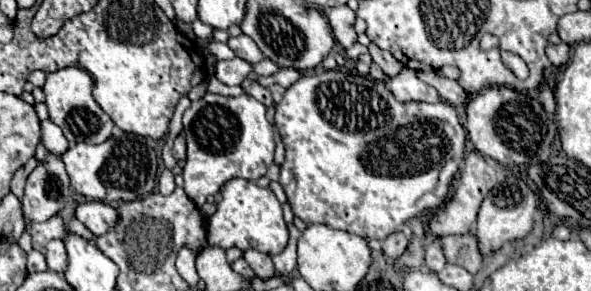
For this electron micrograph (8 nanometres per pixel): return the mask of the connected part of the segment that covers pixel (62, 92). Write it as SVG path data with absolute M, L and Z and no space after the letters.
M62 68L58 72L52 72L46 76L44 84L46 94L46 106L50 120L58 124L68 138L68 142L84 142L84 144L98 144L110 138L114 122L110 116L96 104L92 96L92 78L82 68Z

